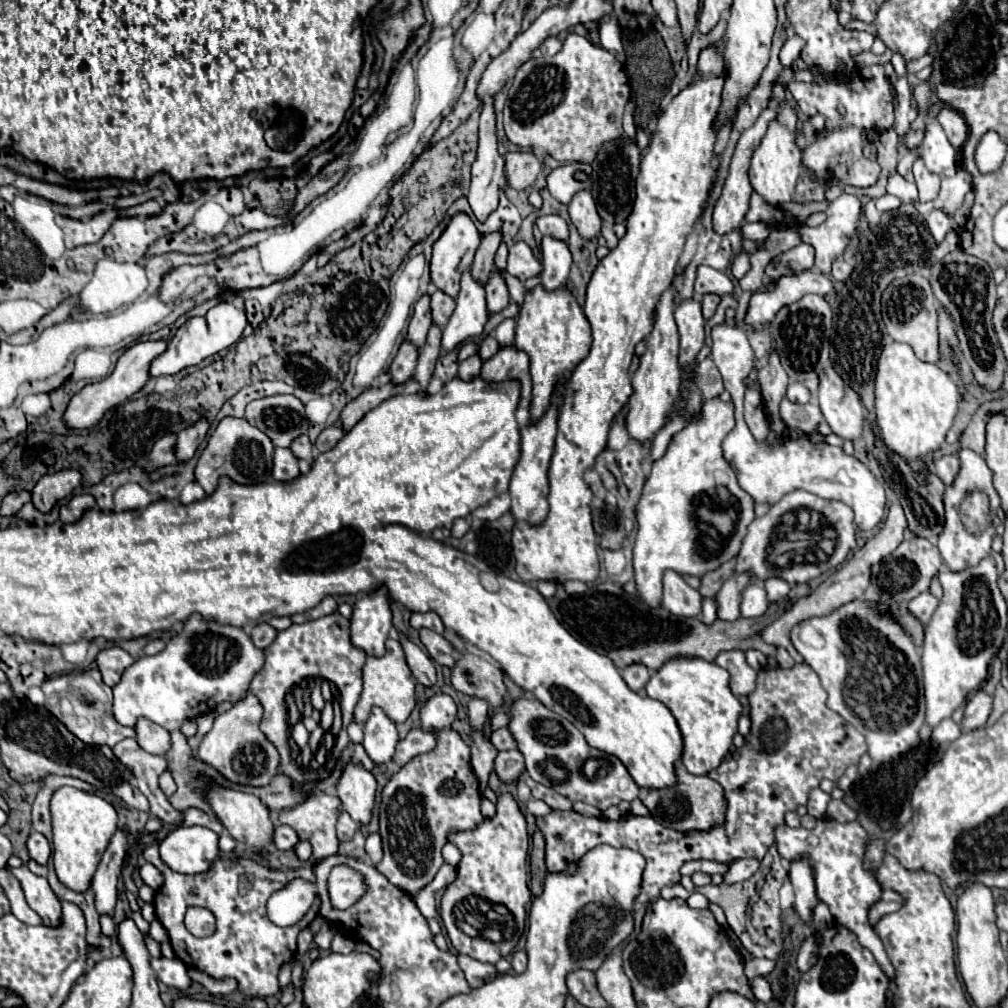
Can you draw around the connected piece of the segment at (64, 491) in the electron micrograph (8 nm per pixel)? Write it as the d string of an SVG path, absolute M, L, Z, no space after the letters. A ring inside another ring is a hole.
M62 470L62 472L46 474L32 488L32 504L40 512L50 512L58 500L70 496L72 490L80 486L80 480L82 476L78 470Z

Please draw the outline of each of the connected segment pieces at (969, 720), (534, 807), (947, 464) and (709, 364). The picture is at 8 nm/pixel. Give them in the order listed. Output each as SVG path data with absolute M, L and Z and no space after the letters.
M976 690L966 702L964 720L960 724L962 732L972 732L982 728L990 712L992 712L992 696L988 696L984 690Z
M530 800L526 806L528 806L528 812L534 814L534 816L544 816L544 814L552 812L552 808L542 800Z
M942 456L940 460L934 460L934 474L946 484L950 486L950 482L954 482L954 474L958 474L960 470L960 462L958 456Z
M708 356L706 360L702 360L698 364L698 374L696 374L696 386L700 388L704 400L710 400L710 398L716 398L724 392L724 386L722 386L722 376L716 368L716 364L712 362L712 358Z

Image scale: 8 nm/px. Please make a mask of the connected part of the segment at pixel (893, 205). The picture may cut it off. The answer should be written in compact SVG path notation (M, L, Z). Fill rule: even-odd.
M886 194L886 196L882 196L882 198L878 198L878 200L876 200L876 208L878 208L880 212L896 210L898 206L900 206L900 200L898 200L896 196L890 196L890 194Z

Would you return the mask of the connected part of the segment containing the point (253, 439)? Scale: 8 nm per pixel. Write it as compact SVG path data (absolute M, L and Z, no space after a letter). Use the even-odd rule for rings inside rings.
M224 418L210 436L208 446L196 464L196 482L206 494L216 490L220 476L230 476L238 484L272 482L272 452L274 446L270 438L262 434L262 430L250 426L244 418Z

